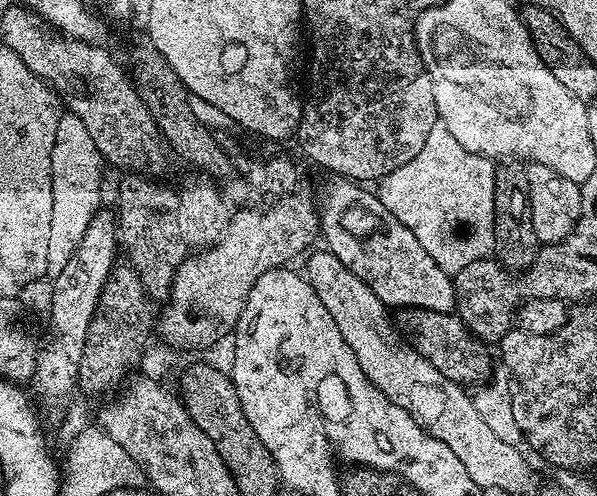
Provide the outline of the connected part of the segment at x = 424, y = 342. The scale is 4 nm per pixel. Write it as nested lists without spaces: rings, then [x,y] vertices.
[[[407,308],[398,311],[395,316],[395,327],[411,345],[439,374],[451,378],[462,386],[480,385],[490,379],[495,368],[495,360],[489,357],[486,341],[477,339],[470,332],[461,317],[453,312],[436,312],[422,308]]]

